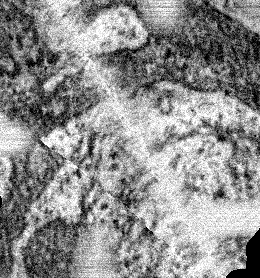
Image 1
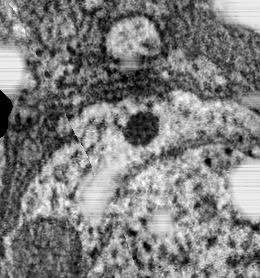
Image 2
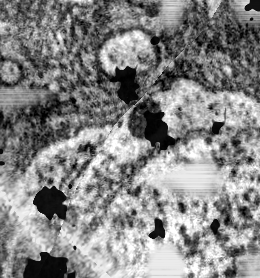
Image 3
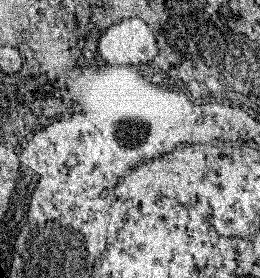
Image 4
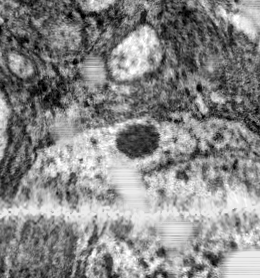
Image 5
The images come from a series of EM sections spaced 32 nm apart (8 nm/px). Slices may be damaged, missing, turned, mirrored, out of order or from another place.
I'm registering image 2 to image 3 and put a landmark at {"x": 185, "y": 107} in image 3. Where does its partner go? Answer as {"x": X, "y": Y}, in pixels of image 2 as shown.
{"x": 183, "y": 118}

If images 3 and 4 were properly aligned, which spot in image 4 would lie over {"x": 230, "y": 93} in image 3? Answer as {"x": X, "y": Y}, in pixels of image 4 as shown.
{"x": 215, "y": 105}

